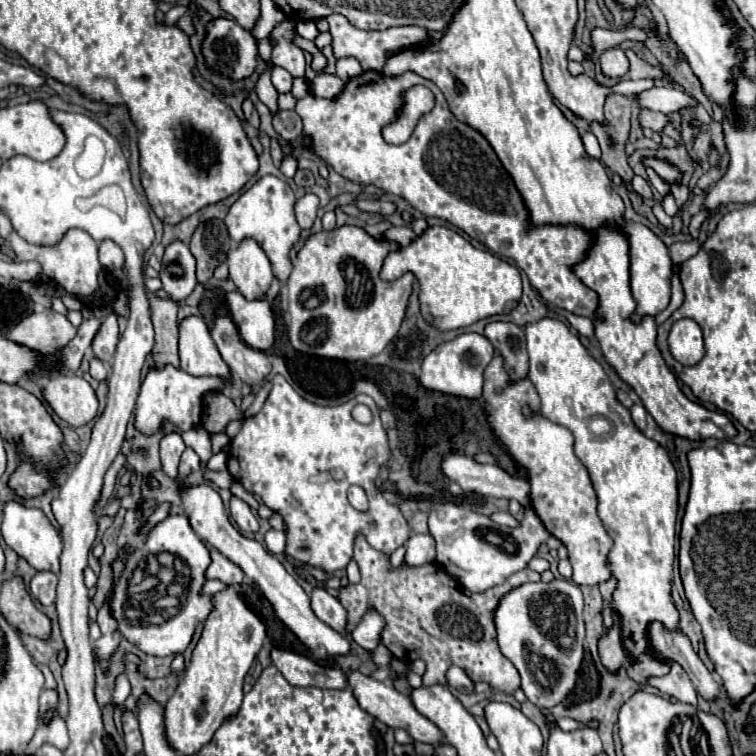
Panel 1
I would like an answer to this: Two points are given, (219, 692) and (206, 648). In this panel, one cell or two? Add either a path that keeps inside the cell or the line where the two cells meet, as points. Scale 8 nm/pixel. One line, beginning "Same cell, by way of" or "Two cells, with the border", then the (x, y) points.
Same cell, by way of (214, 669)

